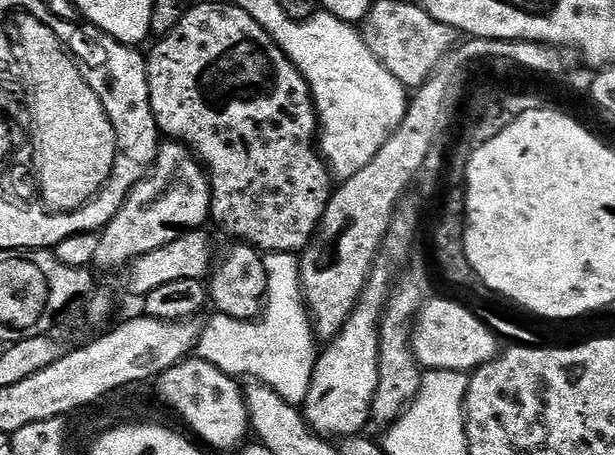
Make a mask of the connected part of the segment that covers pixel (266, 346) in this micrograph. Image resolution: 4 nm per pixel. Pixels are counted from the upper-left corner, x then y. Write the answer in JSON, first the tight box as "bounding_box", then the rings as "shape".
{"bounding_box":[194,253,318,407],"shape":[[[267,253],[264,260],[268,288],[261,315],[252,321],[240,321],[215,313],[214,318],[201,327],[194,350],[197,357],[230,377],[248,376],[251,381],[272,388],[286,403],[301,407],[311,387],[318,342],[302,295],[300,260],[297,255],[286,253]]]}

